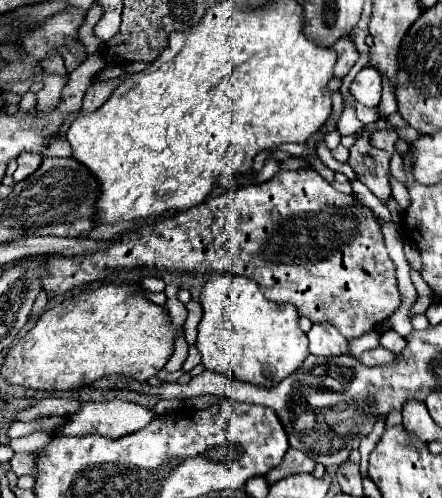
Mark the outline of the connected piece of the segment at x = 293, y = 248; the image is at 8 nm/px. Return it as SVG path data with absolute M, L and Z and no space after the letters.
M307 168L293 172L281 170L263 184L239 186L227 196L209 198L195 208L155 222L153 226L119 234L103 252L73 258L51 256L47 260L47 274L43 276L43 290L59 296L81 284L103 280L117 268L137 266L187 272L231 272L253 278L261 286L265 298L279 304L293 304L299 316L311 318L313 324L331 322L345 338L357 338L371 332L403 304L395 264L389 258L381 226L373 212L353 196L337 192L321 174Z

